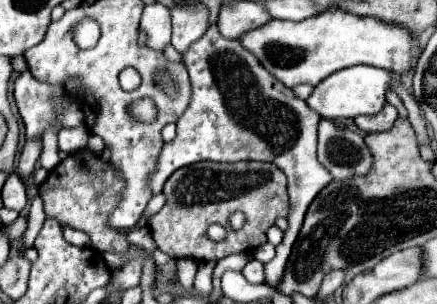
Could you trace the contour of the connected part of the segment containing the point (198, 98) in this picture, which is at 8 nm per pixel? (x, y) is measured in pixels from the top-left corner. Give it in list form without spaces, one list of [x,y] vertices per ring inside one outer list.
[[[217,26],[192,42],[182,54],[192,80],[192,102],[178,120],[176,138],[162,146],[156,170],[148,178],[152,194],[160,194],[172,172],[194,162],[235,163],[240,160],[272,162],[288,178],[288,230],[276,246],[276,256],[264,266],[266,284],[276,288],[286,270],[292,244],[302,228],[304,214],[314,196],[332,180],[330,172],[316,160],[316,128],[320,116],[308,104],[294,96],[290,88],[278,82],[238,40],[225,39]]]

